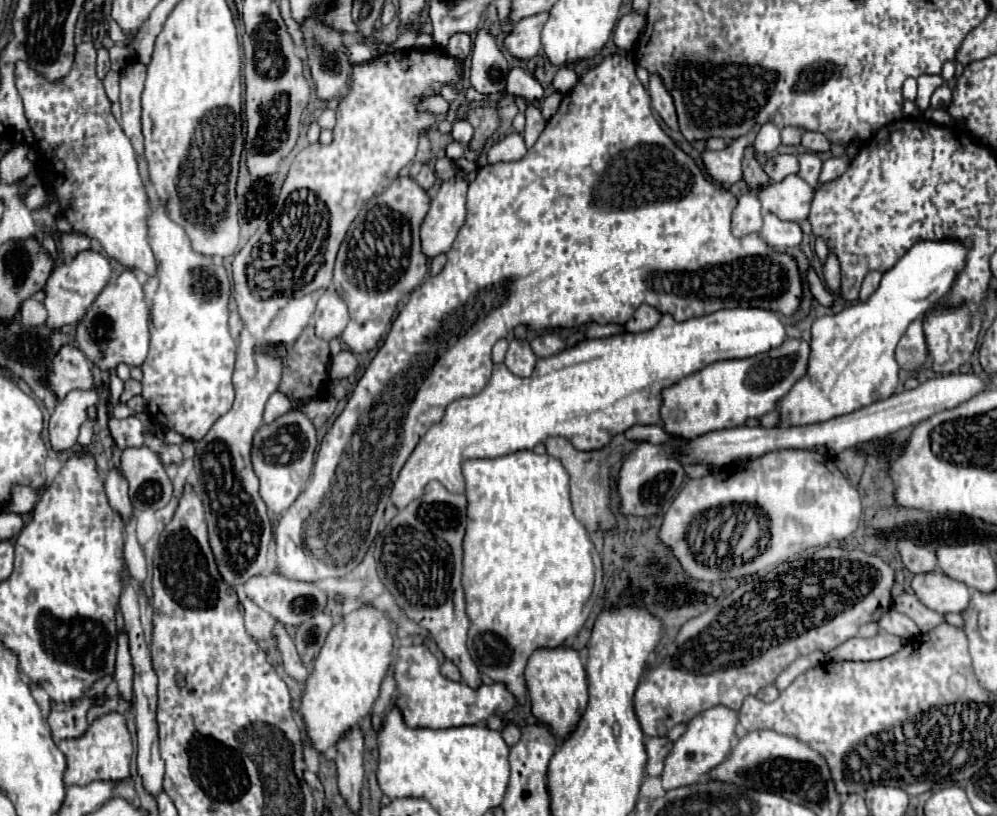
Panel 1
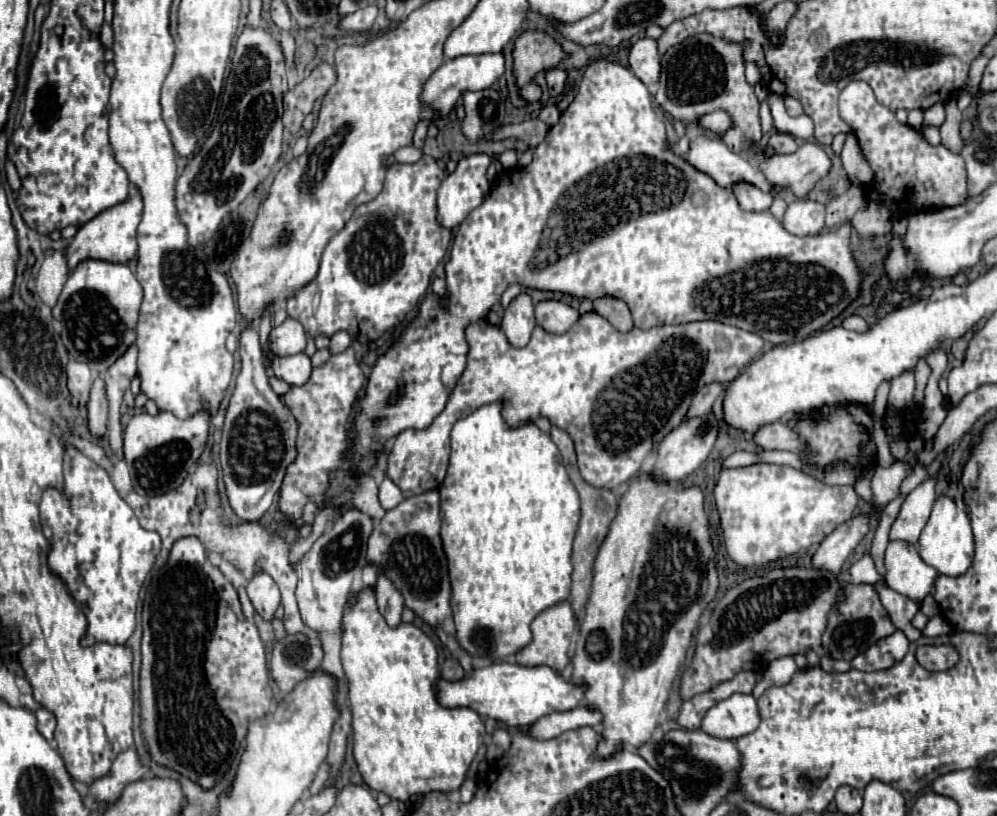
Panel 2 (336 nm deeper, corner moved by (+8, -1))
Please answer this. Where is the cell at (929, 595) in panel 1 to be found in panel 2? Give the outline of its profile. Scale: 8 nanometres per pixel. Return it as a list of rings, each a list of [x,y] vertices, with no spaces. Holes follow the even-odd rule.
[[[889,541],[885,569],[887,585],[915,603],[921,603],[933,591],[939,577],[939,573],[919,557],[917,547],[907,541]]]

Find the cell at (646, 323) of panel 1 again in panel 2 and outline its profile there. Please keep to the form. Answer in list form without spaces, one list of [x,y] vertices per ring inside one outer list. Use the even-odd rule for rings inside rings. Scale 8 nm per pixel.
[[[603,297],[603,299],[595,299],[593,307],[595,307],[595,313],[605,317],[617,331],[627,333],[629,329],[633,329],[631,311],[629,311],[629,307],[623,301],[611,299],[611,297]]]

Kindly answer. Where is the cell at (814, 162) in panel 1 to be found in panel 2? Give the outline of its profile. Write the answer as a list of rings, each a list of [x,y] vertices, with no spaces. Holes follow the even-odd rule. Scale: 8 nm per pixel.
[[[773,133],[769,139],[769,145],[773,145],[773,149],[777,149],[779,153],[793,153],[797,149],[795,139],[787,133]]]

